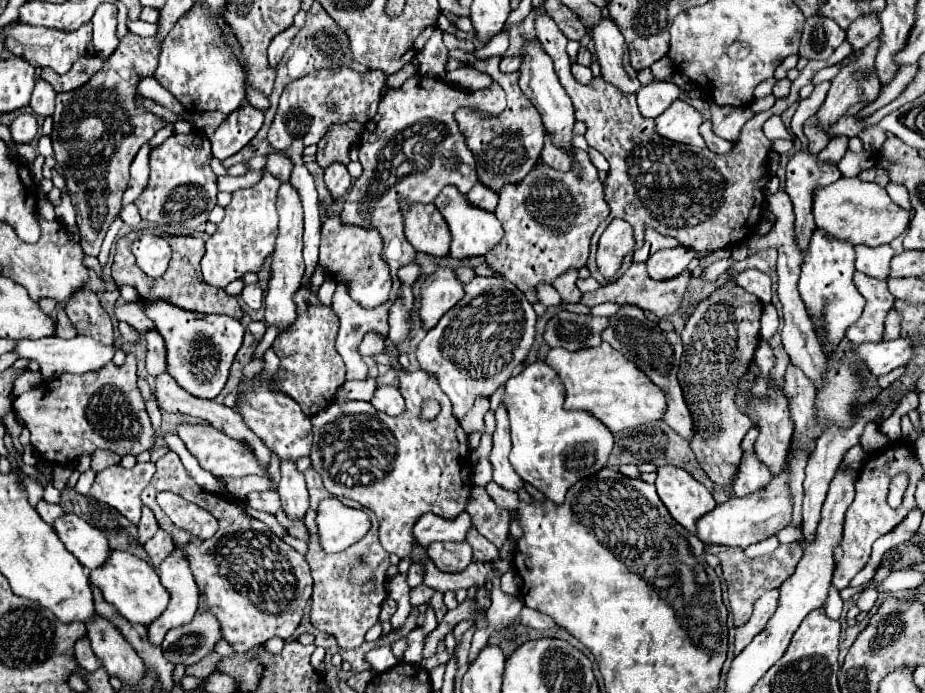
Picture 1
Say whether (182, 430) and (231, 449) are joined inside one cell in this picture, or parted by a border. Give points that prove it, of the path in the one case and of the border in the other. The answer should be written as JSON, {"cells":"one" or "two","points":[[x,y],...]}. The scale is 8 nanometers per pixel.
{"cells":"one","points":[[206,443]]}

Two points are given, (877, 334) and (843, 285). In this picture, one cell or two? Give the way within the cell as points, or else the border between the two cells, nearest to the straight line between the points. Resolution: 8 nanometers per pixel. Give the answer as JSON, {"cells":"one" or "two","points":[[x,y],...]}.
{"cells":"two","points":[[846,336],[847,328],[859,320],[864,310],[864,296],[856,289],[853,280],[856,271]]}

